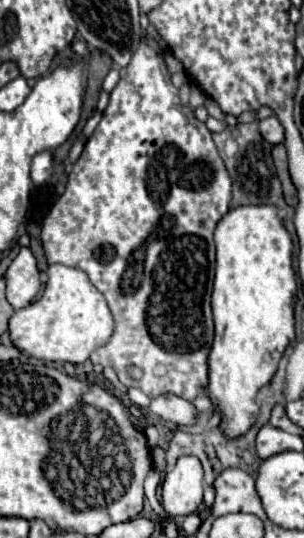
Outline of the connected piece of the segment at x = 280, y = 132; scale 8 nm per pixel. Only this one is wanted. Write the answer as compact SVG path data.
M269 116L265 120L259 120L259 132L269 144L281 144L285 140L285 130L281 122L275 116Z

